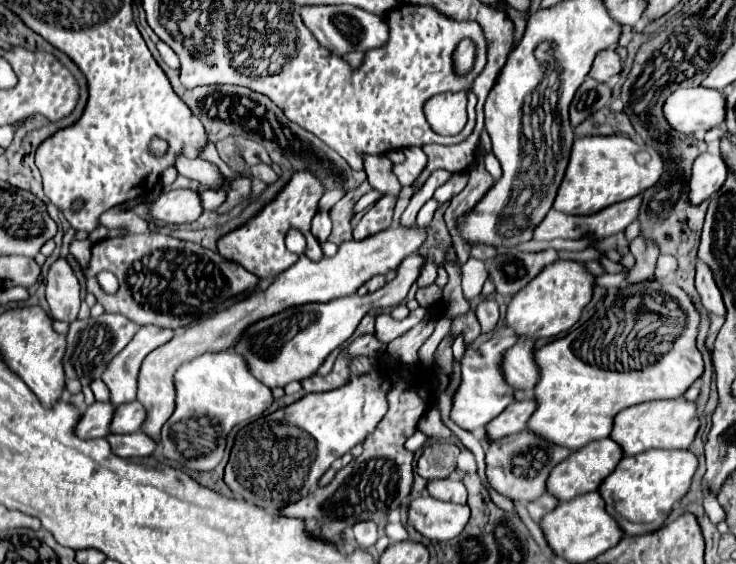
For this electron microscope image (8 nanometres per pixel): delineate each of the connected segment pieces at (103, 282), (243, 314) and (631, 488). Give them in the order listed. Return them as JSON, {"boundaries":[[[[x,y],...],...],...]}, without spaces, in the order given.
{"boundaries":[[[[101,272],[97,276],[97,280],[107,293],[115,293],[119,288],[117,278],[110,272]]],[[[398,224],[398,226],[390,226],[384,232],[368,236],[364,240],[342,242],[336,256],[332,256],[332,258],[324,256],[320,262],[312,262],[304,254],[306,240],[303,234],[297,229],[290,229],[285,238],[285,244],[290,252],[298,254],[298,262],[292,268],[288,268],[284,274],[280,274],[266,292],[254,290],[242,302],[236,302],[234,306],[230,306],[222,312],[216,312],[212,316],[200,318],[198,322],[192,322],[190,326],[176,332],[176,336],[170,342],[152,350],[148,354],[148,358],[144,358],[140,374],[138,374],[138,396],[136,396],[136,400],[146,408],[148,418],[144,420],[144,426],[140,430],[144,434],[150,434],[150,438],[160,440],[160,428],[164,426],[164,422],[174,412],[172,376],[182,362],[188,362],[188,360],[204,354],[204,352],[220,352],[220,350],[232,348],[236,344],[236,338],[250,324],[262,320],[262,318],[268,318],[272,314],[278,314],[286,308],[308,304],[308,302],[328,302],[334,298],[356,294],[356,290],[364,282],[368,282],[368,278],[394,272],[398,268],[398,264],[408,254],[416,252],[424,244],[426,236],[428,236],[428,228],[420,228],[420,226],[406,228],[406,226]]],[[[648,450],[644,454],[636,454],[636,456],[624,456],[616,470],[606,476],[606,480],[600,484],[600,496],[606,502],[606,512],[616,518],[618,526],[624,530],[626,536],[640,536],[646,532],[654,532],[658,530],[664,520],[668,518],[672,506],[688,492],[690,488],[690,480],[696,472],[698,460],[690,450]]]]}

